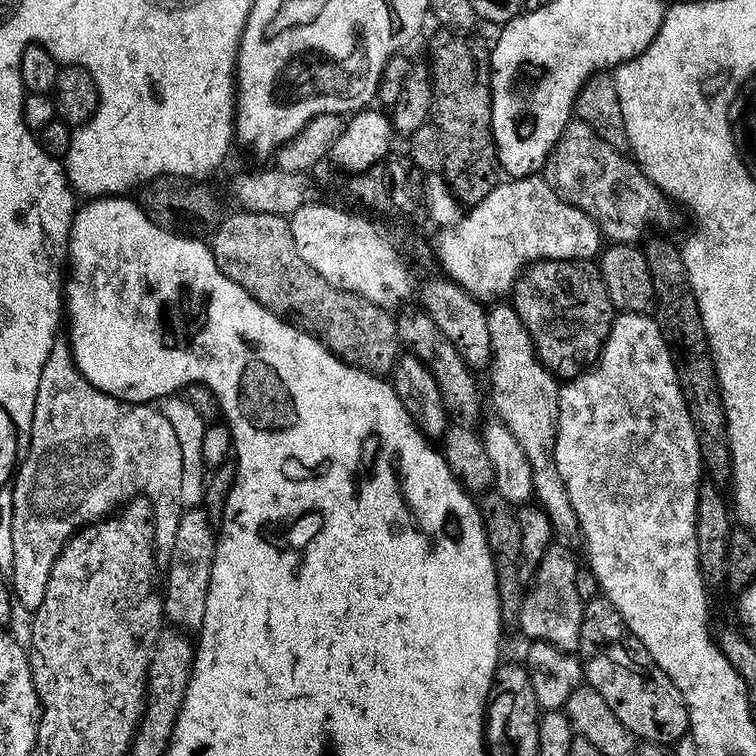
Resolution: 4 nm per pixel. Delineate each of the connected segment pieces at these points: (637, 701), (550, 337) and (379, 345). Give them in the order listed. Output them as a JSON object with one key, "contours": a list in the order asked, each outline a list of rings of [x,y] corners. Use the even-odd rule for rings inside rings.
{"contours":[[[[597,598],[584,605],[580,646],[580,663],[584,666],[587,687],[598,690],[618,722],[630,730],[637,741],[672,744],[689,735],[686,702],[669,676],[656,665],[654,658],[631,632],[618,610],[609,600]]],[[[538,260],[534,264],[529,264],[528,267],[520,273],[519,278],[516,279],[516,283],[512,285],[510,303],[512,309],[518,314],[518,318],[522,318],[522,326],[526,326],[532,343],[536,346],[536,354],[539,356],[540,361],[543,362],[545,368],[560,382],[571,380],[572,377],[580,375],[581,372],[591,368],[592,365],[596,363],[596,359],[600,356],[600,351],[603,350],[606,338],[612,329],[614,309],[611,304],[610,296],[607,294],[606,282],[603,281],[599,267],[597,267],[592,260]]],[[[236,210],[233,216],[226,217],[217,226],[216,233],[213,234],[212,240],[210,239],[210,247],[218,270],[222,270],[222,274],[226,274],[230,282],[238,282],[238,286],[242,286],[242,290],[246,290],[246,294],[250,294],[250,298],[257,300],[263,308],[270,310],[270,314],[322,342],[322,346],[326,346],[326,350],[333,352],[343,364],[371,372],[373,376],[381,378],[391,373],[396,360],[402,355],[396,316],[389,309],[362,298],[357,292],[342,290],[326,282],[326,278],[322,278],[322,274],[314,270],[314,266],[308,265],[302,259],[302,254],[298,254],[298,246],[294,246],[291,223],[285,217],[265,212]]]]}

